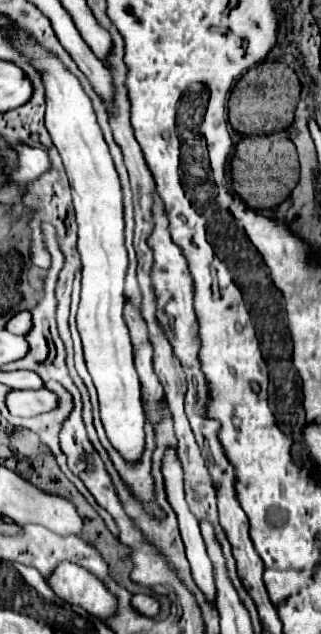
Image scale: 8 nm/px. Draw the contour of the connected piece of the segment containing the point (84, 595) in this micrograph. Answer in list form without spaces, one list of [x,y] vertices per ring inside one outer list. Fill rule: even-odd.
[[[59,564],[53,576],[47,578],[47,582],[57,596],[67,600],[69,604],[85,608],[97,618],[109,618],[117,608],[117,600],[103,586],[103,582],[77,564]]]

